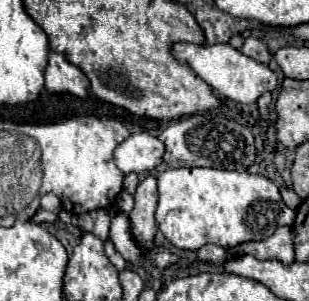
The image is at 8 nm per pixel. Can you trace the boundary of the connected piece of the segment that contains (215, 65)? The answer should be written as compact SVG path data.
M174 43L172 53L174 59L178 59L180 63L188 63L200 75L200 79L204 79L214 91L236 103L254 103L264 91L274 91L278 87L276 73L268 65L242 55L238 49L230 45Z

